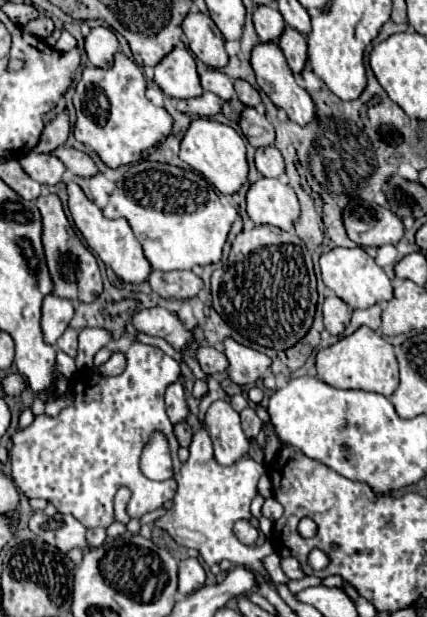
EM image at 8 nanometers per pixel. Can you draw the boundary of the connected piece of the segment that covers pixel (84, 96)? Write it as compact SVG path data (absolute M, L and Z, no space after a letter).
M123 52L115 54L109 68L85 66L83 80L79 80L75 88L73 106L77 112L73 128L75 138L93 148L109 168L147 158L149 150L165 140L173 124L173 118L165 108L157 108L145 98L145 76L141 68Z

